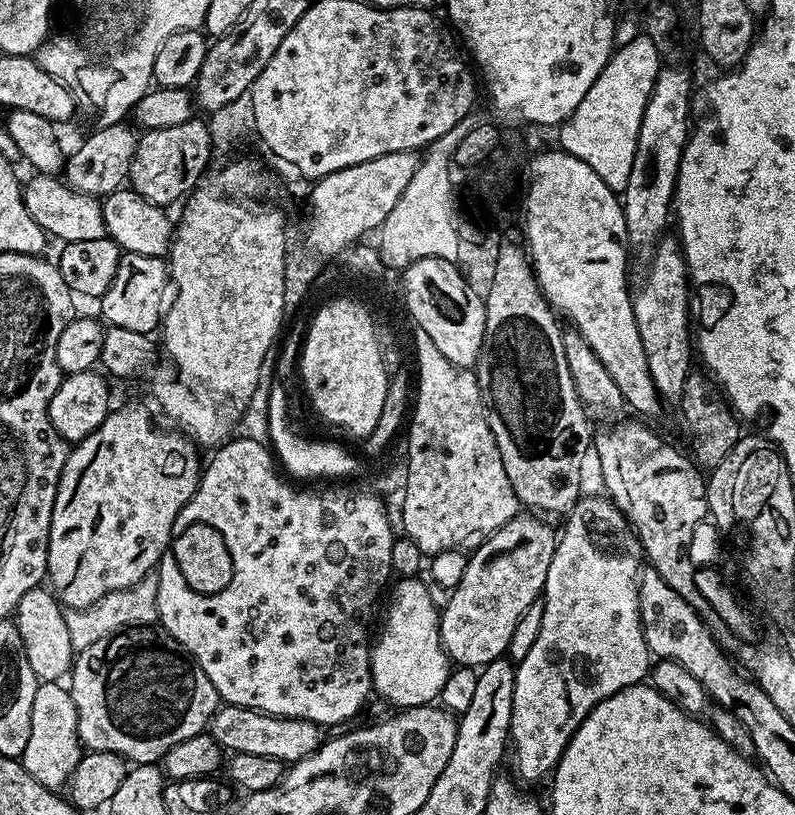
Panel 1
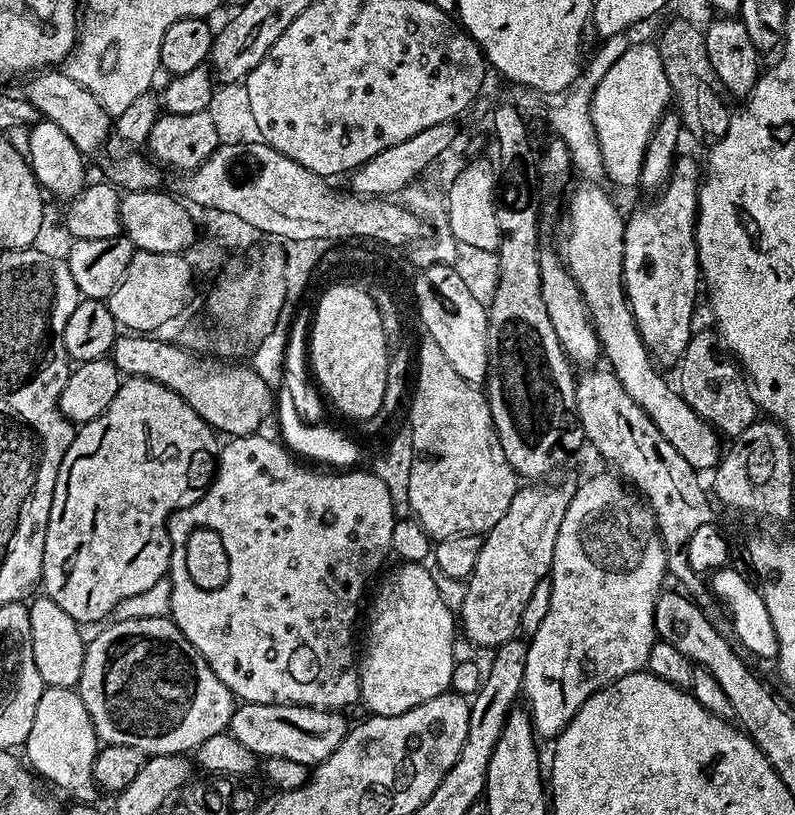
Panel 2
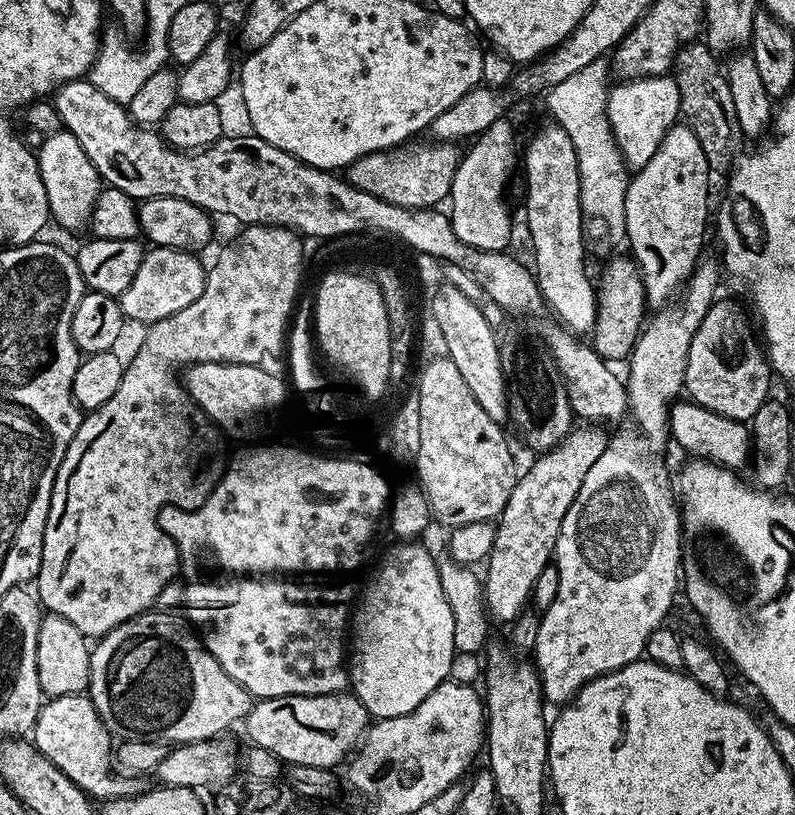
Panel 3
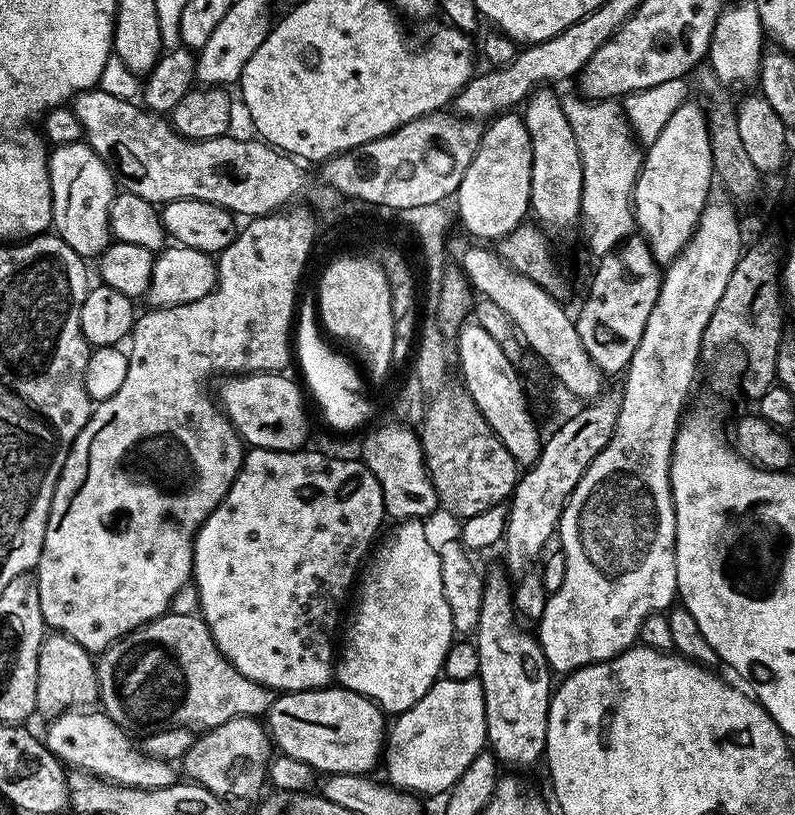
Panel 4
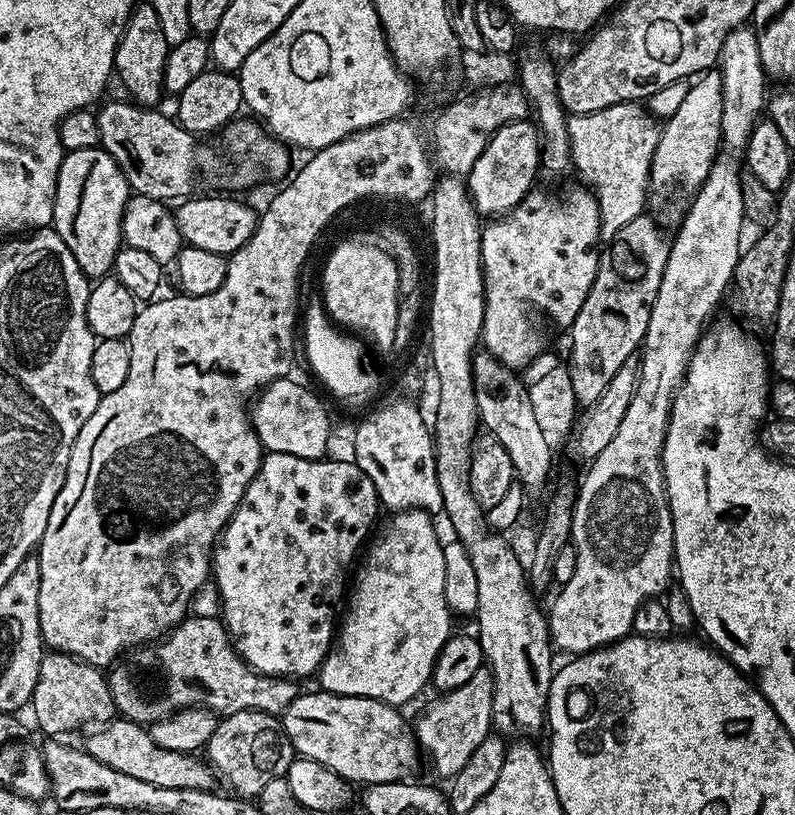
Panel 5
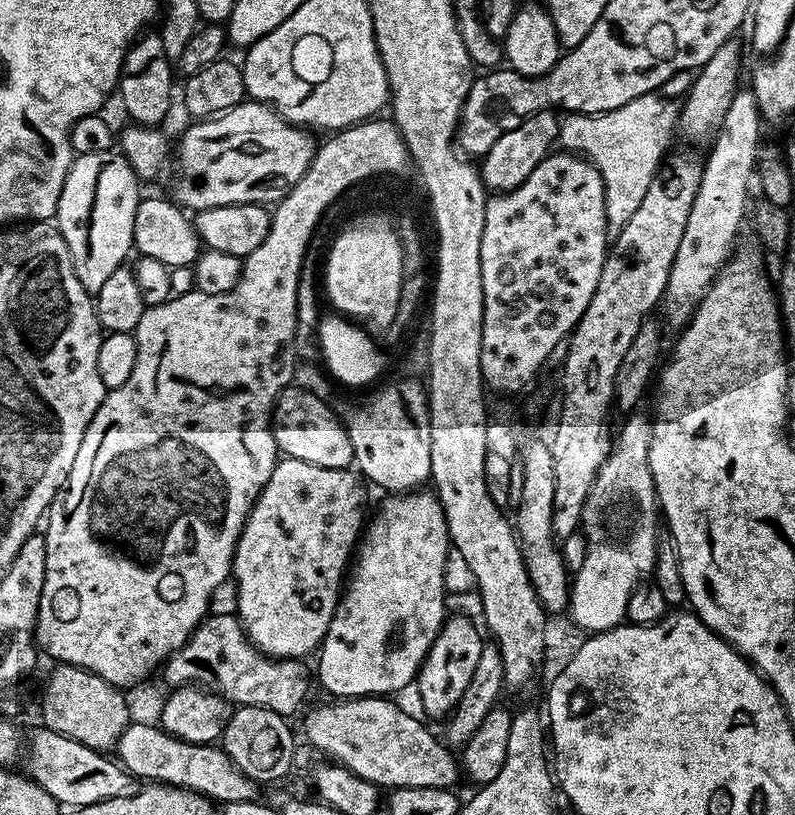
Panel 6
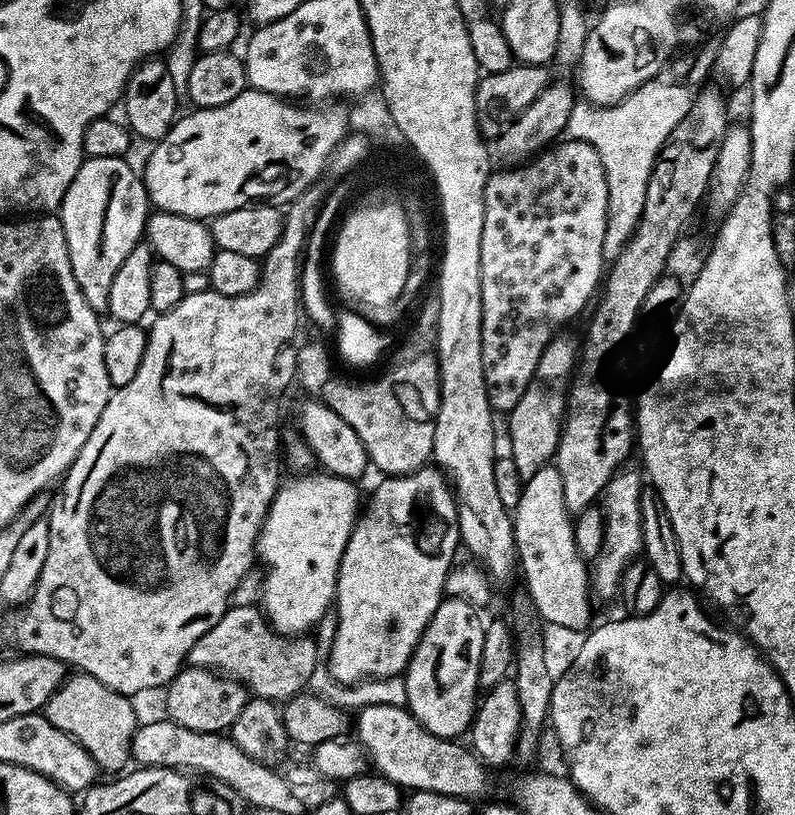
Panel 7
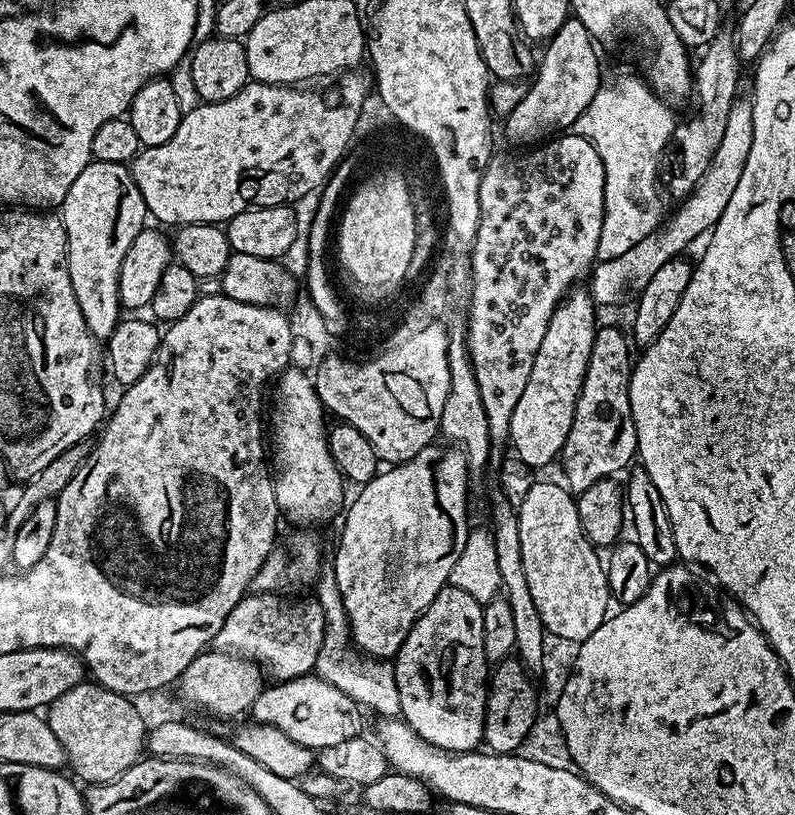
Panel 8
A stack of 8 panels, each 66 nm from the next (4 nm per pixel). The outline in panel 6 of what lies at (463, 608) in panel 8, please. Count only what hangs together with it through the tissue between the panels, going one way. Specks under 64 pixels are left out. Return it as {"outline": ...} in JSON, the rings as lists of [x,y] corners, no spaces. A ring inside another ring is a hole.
{"outline":[[[452,614],[440,627],[430,650],[420,667],[419,675],[414,681],[414,688],[420,691],[420,704],[432,716],[447,717],[455,708],[466,686],[470,686],[470,678],[474,678],[474,670],[478,666],[478,658],[486,643],[481,629],[474,620],[463,614]],[[454,615],[454,616],[452,616]],[[480,632],[481,636],[480,637]]]}

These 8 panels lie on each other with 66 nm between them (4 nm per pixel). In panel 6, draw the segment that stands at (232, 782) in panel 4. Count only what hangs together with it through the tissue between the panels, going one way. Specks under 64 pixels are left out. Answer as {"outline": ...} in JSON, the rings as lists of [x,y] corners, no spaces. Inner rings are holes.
{"outline":[[[240,706],[233,711],[230,722],[224,728],[222,747],[228,757],[246,774],[250,779],[255,780],[257,785],[264,786],[271,780],[280,782],[284,775],[292,768],[292,732],[288,729],[289,721],[280,716],[274,710],[266,710],[258,706]]]}

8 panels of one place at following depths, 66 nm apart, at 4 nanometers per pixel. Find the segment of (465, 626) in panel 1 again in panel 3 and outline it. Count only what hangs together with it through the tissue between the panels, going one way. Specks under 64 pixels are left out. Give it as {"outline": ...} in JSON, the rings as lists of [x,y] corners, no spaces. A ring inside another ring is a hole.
{"outline":[[[573,427],[563,442],[557,444],[555,448],[549,448],[547,452],[539,453],[535,457],[536,461],[529,466],[528,473],[525,476],[523,473],[517,479],[506,506],[495,521],[494,544],[486,559],[488,577],[485,575],[482,580],[486,612],[493,621],[496,619],[511,622],[520,615],[531,597],[532,587],[538,574],[542,574],[542,570],[553,559],[558,534],[562,530],[562,518],[566,518],[566,510],[570,510],[570,502],[578,498],[578,490],[582,490],[582,478],[586,478],[590,466],[594,466],[594,462],[602,458],[602,450],[608,448],[609,437],[603,436],[596,428],[599,427]]]}

